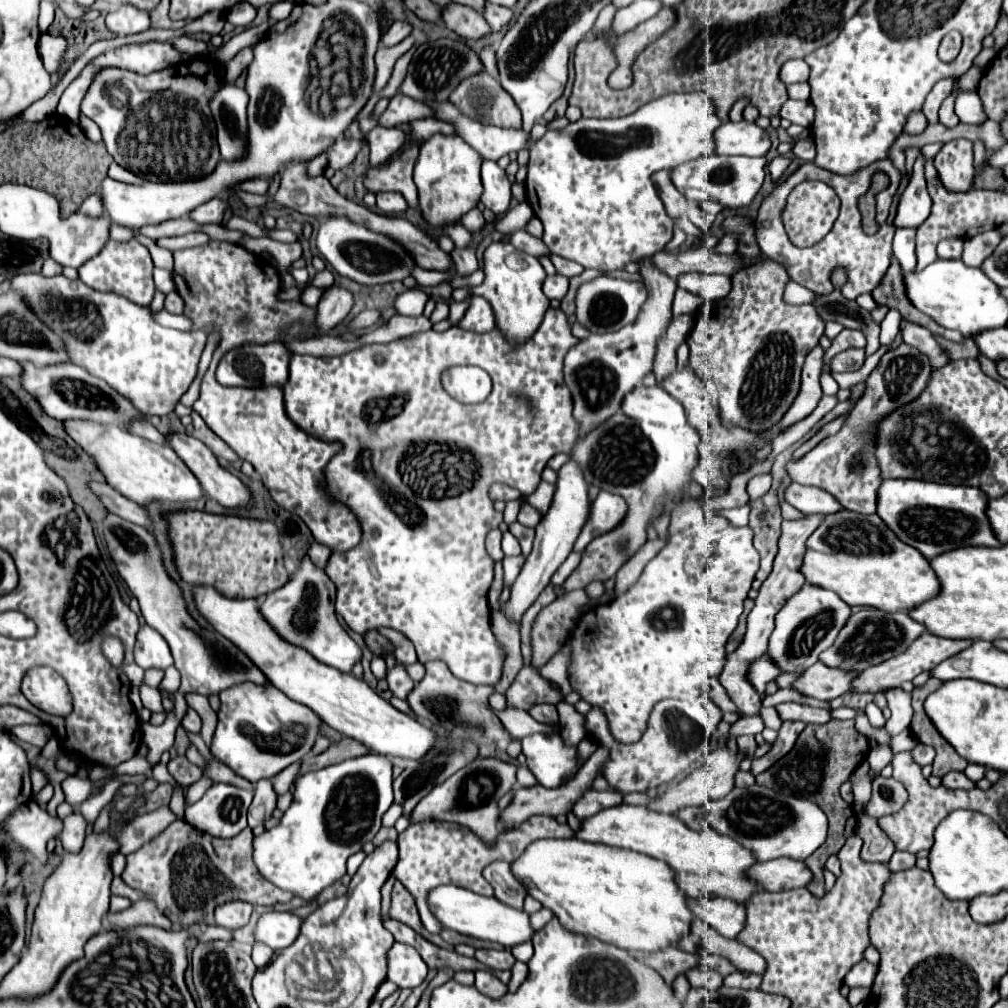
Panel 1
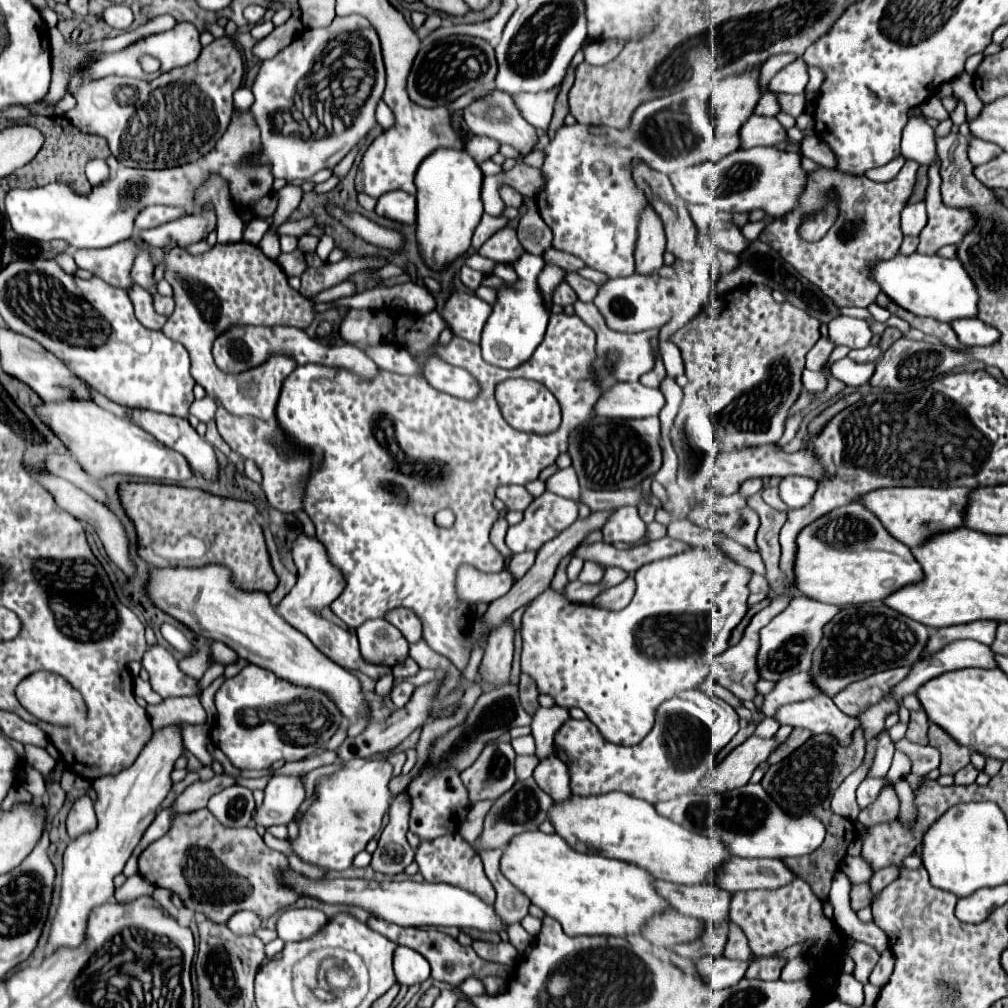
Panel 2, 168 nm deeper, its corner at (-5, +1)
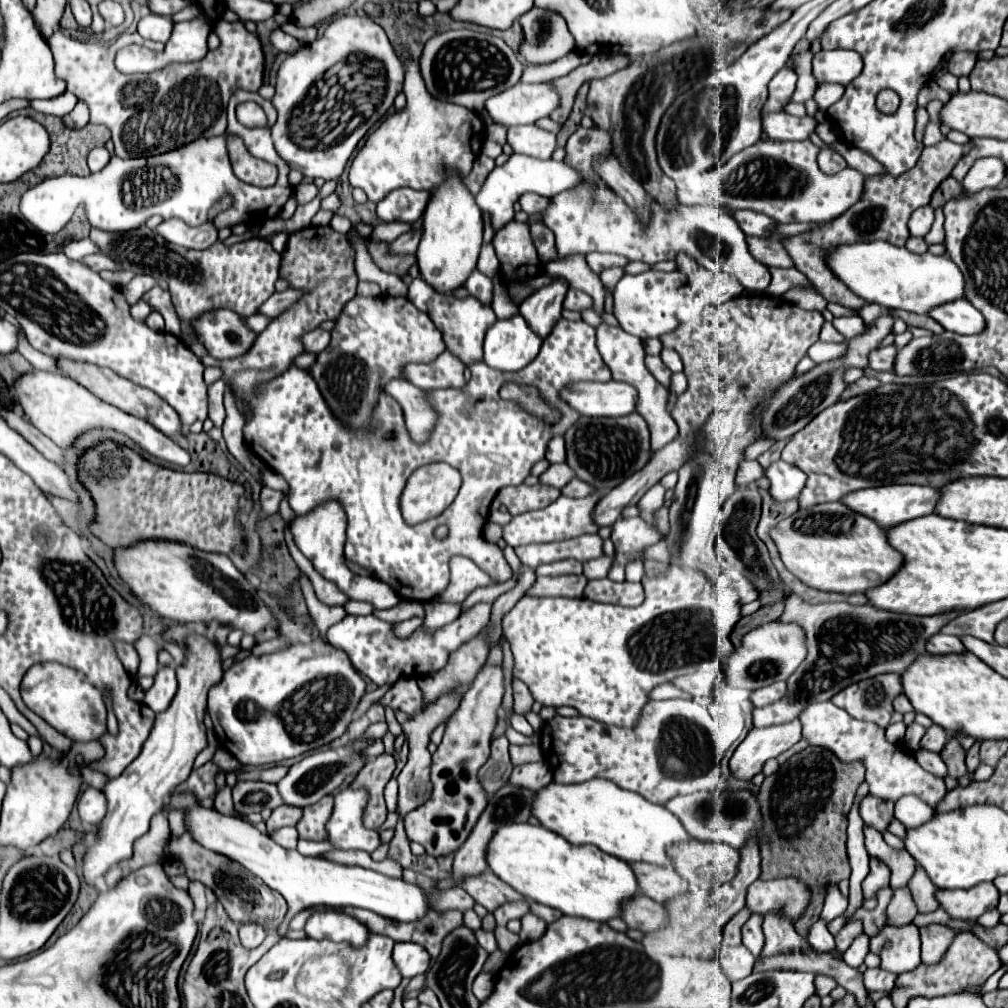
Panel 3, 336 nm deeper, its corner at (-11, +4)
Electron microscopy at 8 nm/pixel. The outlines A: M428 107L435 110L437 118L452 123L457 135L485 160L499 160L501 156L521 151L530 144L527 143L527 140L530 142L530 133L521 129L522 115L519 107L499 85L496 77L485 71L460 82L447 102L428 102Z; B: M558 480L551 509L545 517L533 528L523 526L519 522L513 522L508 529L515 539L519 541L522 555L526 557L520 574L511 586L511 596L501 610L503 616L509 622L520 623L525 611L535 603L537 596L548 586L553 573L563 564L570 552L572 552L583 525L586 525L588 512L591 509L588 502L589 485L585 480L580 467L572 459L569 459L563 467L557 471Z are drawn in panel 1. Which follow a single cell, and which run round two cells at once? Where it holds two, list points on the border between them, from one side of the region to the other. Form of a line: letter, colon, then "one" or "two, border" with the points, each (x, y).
A: two, border (448, 100), (461, 114), (481, 121), (484, 124), (494, 125), (499, 128), (520, 128)
B: two, border (534, 528), (535, 534), (531, 550), (525, 556)

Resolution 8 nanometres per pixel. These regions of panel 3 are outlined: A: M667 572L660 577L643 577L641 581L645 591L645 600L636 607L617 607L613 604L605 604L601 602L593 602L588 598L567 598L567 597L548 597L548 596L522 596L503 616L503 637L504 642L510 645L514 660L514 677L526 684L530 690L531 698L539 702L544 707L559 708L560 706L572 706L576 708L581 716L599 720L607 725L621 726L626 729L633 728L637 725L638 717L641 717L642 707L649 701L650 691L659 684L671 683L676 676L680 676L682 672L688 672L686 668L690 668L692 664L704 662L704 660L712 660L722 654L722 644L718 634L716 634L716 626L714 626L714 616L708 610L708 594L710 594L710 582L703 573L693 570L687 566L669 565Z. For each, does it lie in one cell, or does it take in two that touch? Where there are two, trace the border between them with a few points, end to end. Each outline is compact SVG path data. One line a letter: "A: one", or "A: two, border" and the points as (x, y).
A: one

